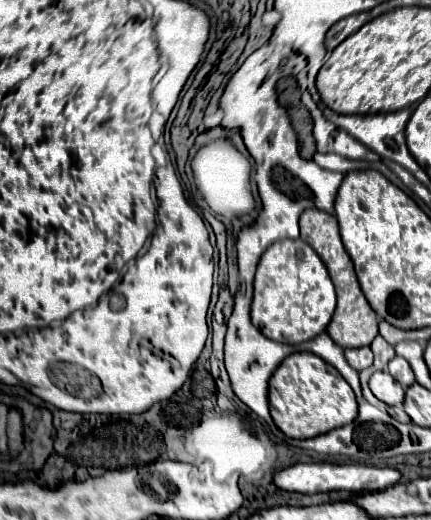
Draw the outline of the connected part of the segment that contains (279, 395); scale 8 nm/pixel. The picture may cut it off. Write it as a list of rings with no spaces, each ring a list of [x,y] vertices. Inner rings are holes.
[[[291,353],[269,381],[269,403],[275,425],[291,439],[311,439],[343,427],[357,417],[357,401],[349,383],[313,353]]]

